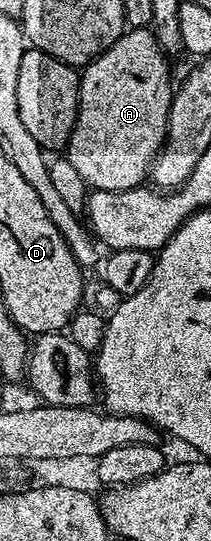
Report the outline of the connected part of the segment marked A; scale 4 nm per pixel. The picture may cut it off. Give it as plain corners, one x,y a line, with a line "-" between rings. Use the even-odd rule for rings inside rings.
135,27
122,32
119,39
92,62
87,63
78,81
78,120
70,134
64,155
80,173
87,188
95,191
127,191
147,182
158,150
166,141
170,102
175,88
170,87
170,63
167,52
158,44
153,30

